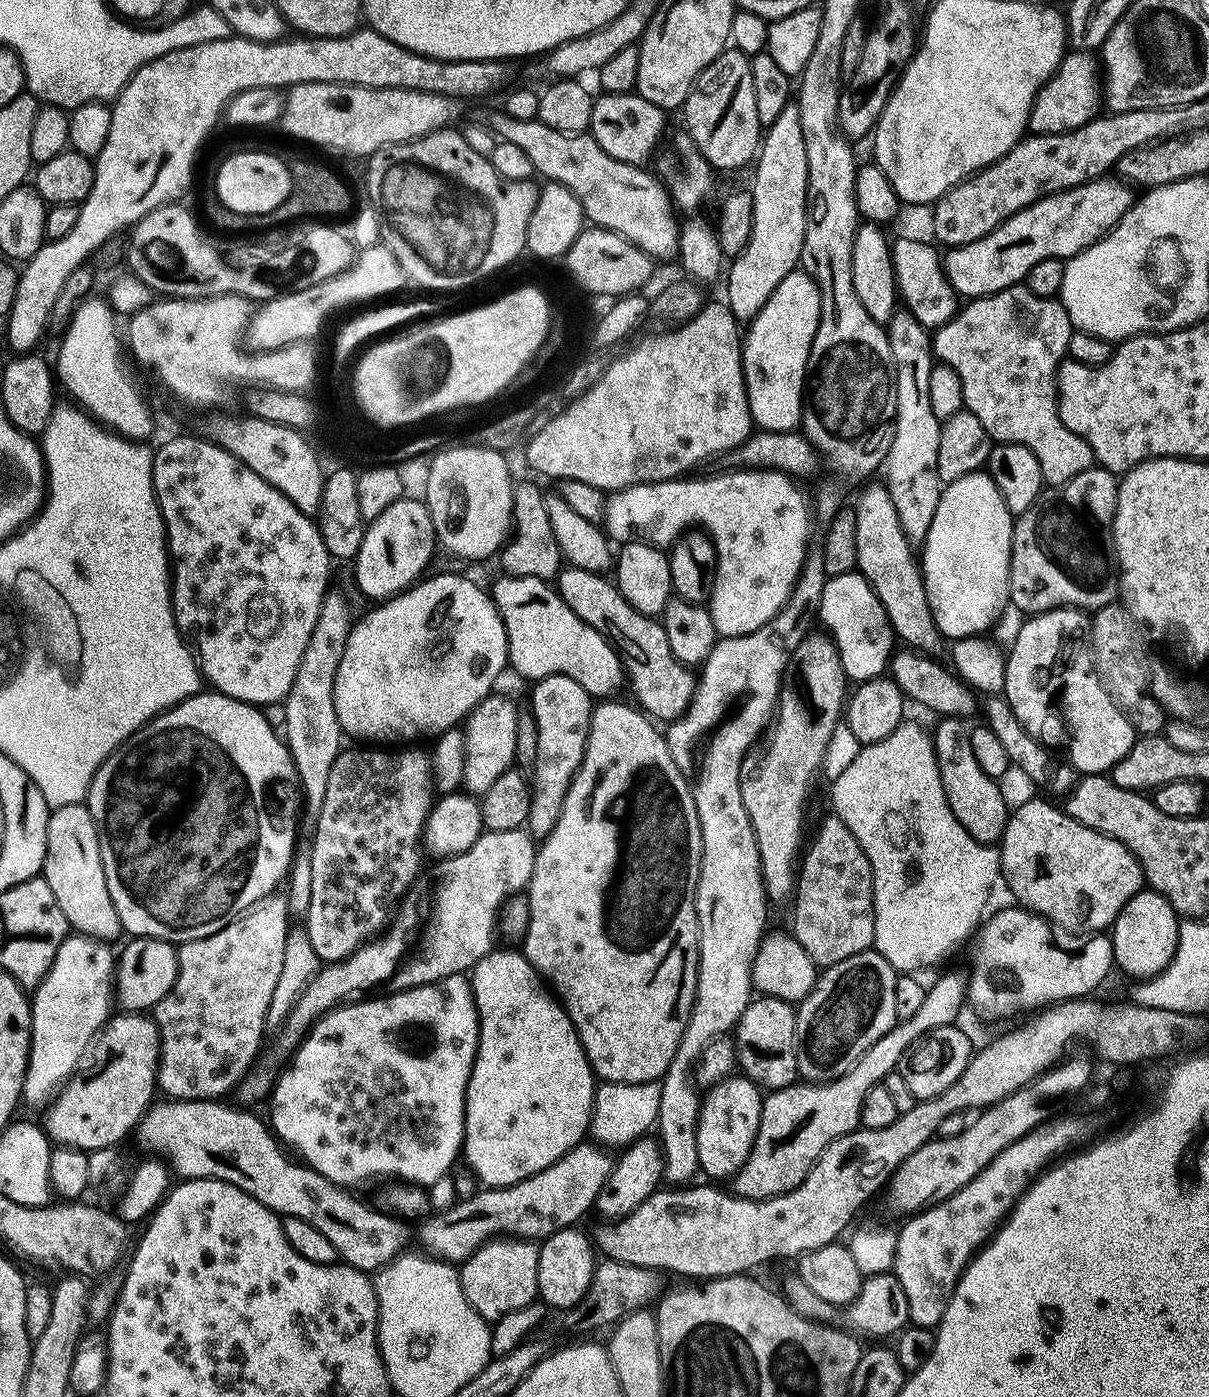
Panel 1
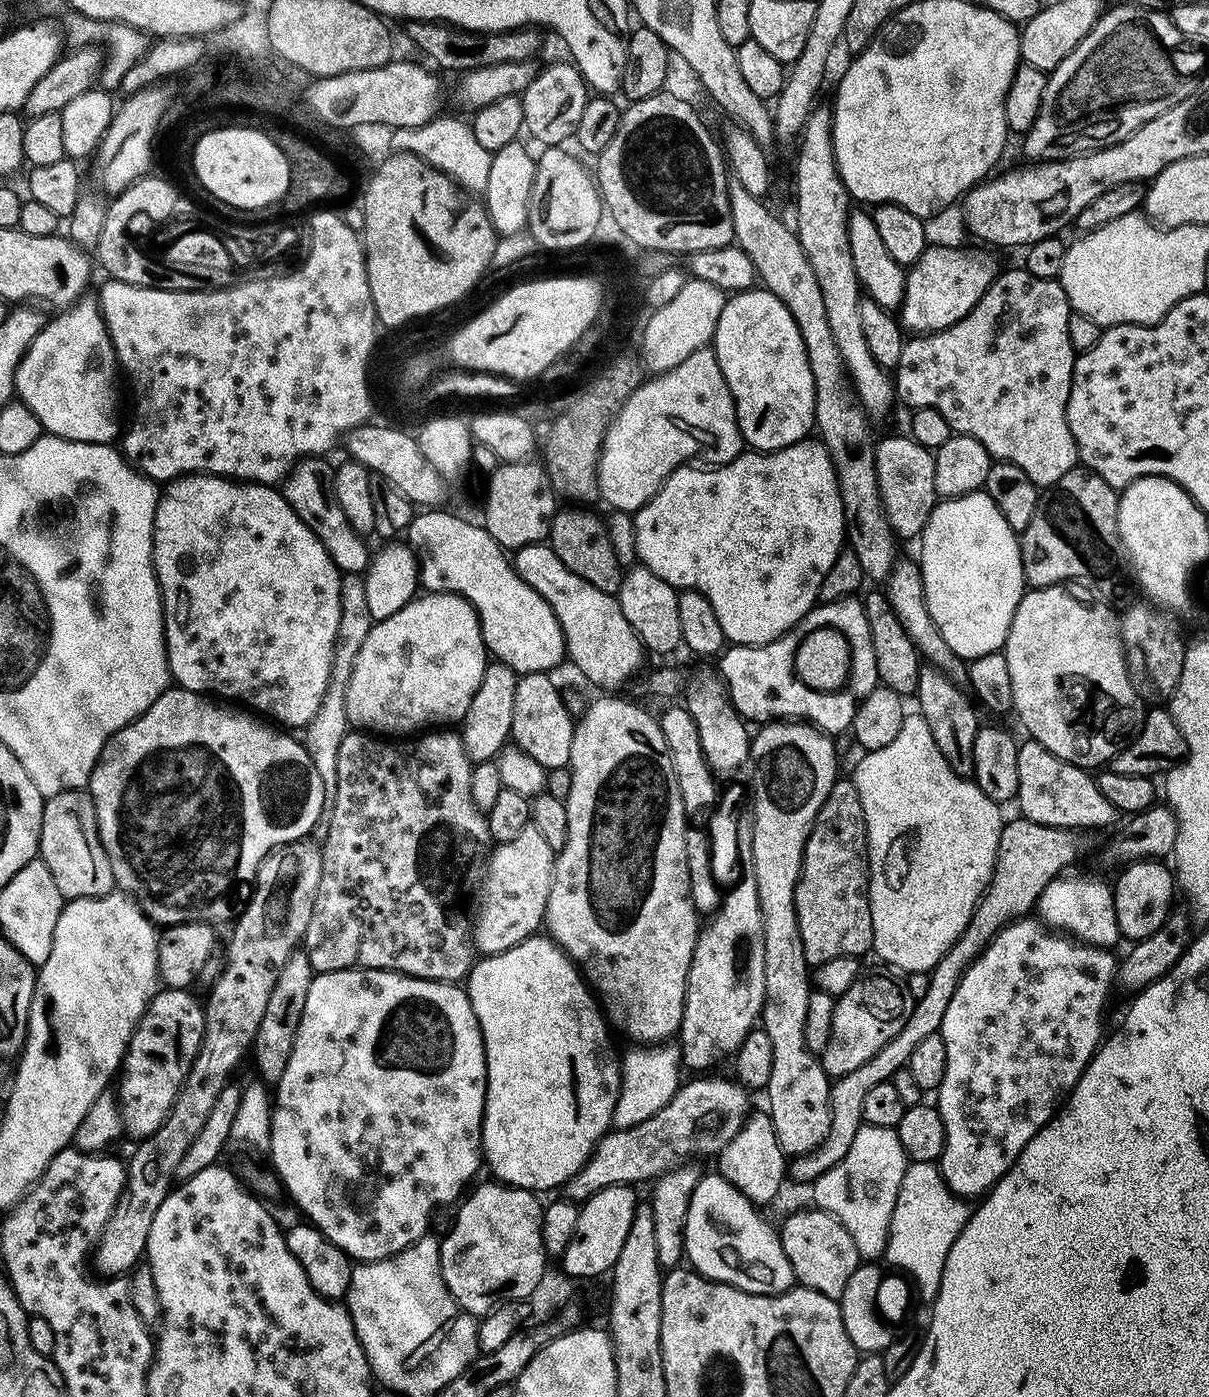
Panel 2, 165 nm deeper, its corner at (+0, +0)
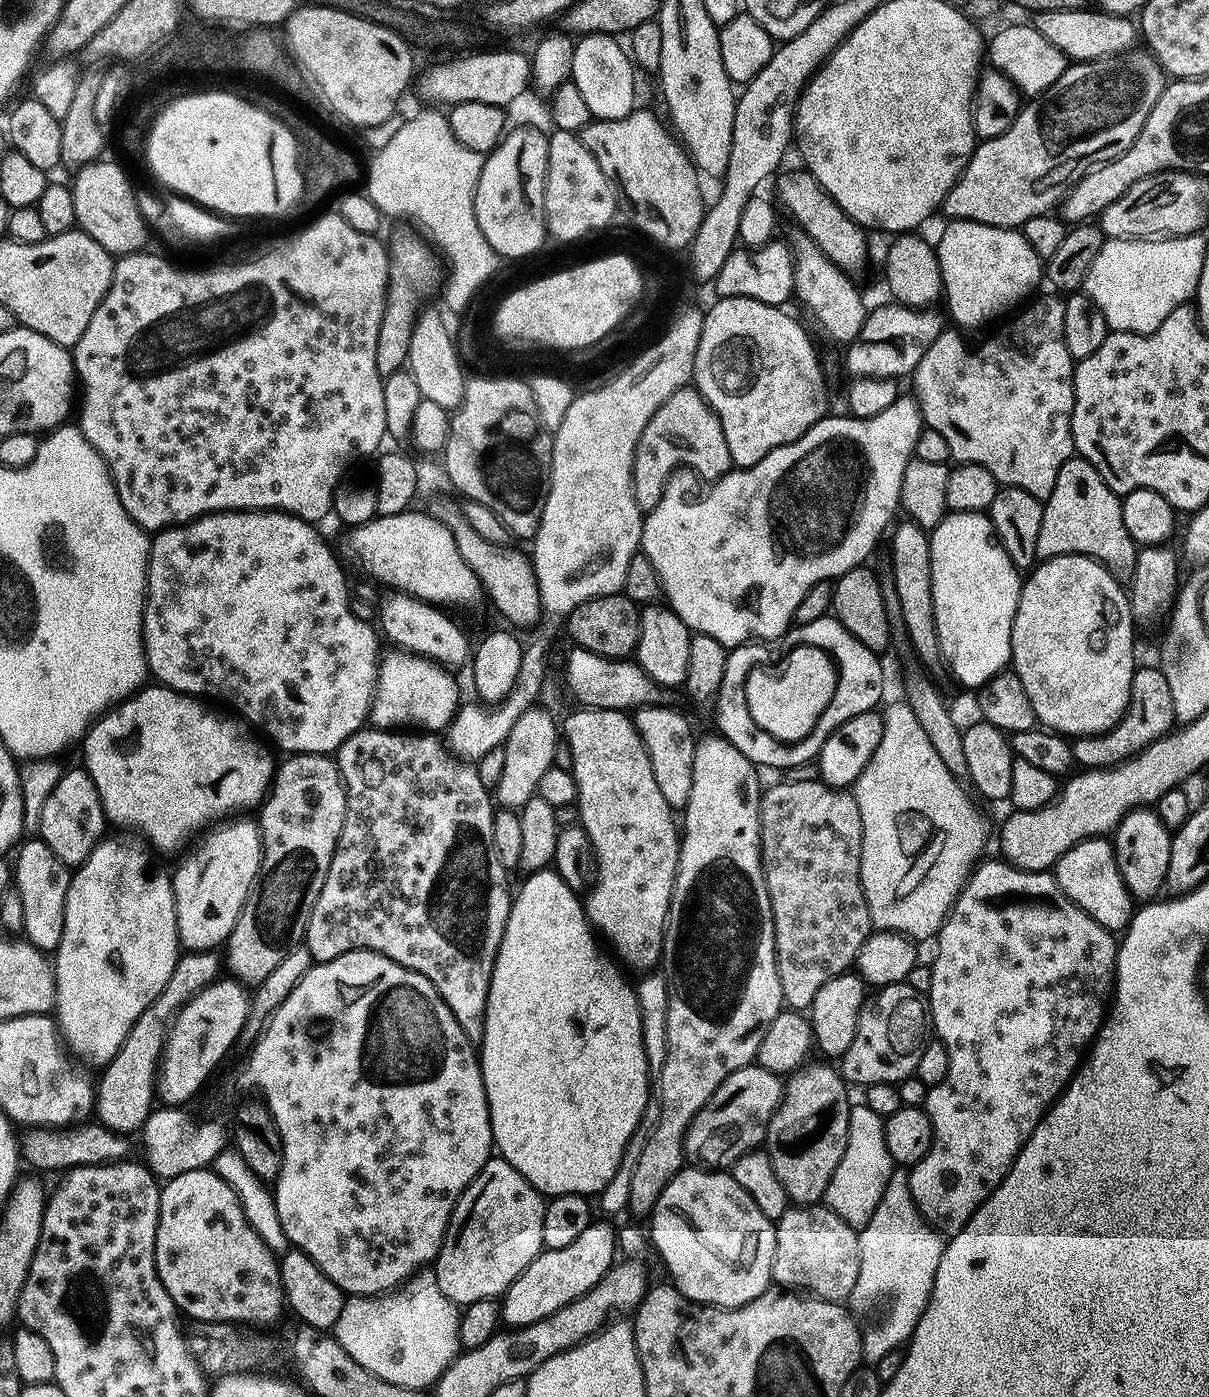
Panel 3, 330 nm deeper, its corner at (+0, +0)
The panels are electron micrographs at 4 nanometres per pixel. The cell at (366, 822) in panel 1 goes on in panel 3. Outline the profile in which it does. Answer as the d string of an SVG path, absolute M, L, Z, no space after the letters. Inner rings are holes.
M365 726L360 731L350 734L346 742L342 742L334 753L334 759L340 776L344 780L344 789L348 799L348 809L340 837L334 850L334 858L330 862L330 870L326 874L326 882L318 894L318 902L314 902L314 910L310 914L308 928L304 931L302 943L309 948L315 963L321 964L333 960L347 952L355 952L357 948L365 948L368 952L377 952L418 974L422 974L436 987L438 994L450 1006L454 1018L458 1018L458 1026L473 1042L484 1038L484 1007L488 1001L488 991L492 981L492 971L496 965L496 955L500 949L500 937L504 931L504 921L508 918L510 892L508 896L509 869L498 862L498 850L494 850L494 800L490 790L478 778L476 764L461 758L455 751L447 752L444 744L436 734L412 734L407 736L404 730L381 730Z

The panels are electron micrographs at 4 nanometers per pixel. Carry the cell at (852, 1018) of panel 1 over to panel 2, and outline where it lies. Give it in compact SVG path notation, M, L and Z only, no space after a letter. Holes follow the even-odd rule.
M861 975L843 994L835 997L829 1040L818 1056L825 1072L832 1078L845 1076L850 1070L858 1070L858 1066L870 1062L870 1058L902 1030L909 1011L909 997L899 983L896 985L888 976Z

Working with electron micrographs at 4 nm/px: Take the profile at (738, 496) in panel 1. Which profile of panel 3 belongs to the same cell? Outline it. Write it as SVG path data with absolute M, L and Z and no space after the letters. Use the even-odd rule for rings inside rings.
M901 395L882 414L874 414L874 418L862 418L851 414L832 416L825 414L814 426L806 430L794 442L786 446L778 446L766 454L766 458L759 460L749 468L733 467L731 472L713 480L705 486L700 477L691 470L677 470L666 482L662 498L654 510L644 516L644 529L640 539L642 555L654 562L654 570L658 570L660 587L667 607L671 608L678 618L693 633L714 638L726 649L739 648L741 644L749 642L767 642L777 640L793 627L796 619L796 607L802 598L815 584L835 581L837 576L846 574L846 570L854 570L865 563L864 560L876 548L880 535L889 531L893 523L892 515L901 507L900 491L902 490L907 464L914 459L916 443L920 437L922 421L920 418L920 405L911 395Z

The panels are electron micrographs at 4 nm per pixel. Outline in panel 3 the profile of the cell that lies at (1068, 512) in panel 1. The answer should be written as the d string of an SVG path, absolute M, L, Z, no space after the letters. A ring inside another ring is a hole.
M1073 458L1065 462L1062 470L1058 470L1058 479L1054 481L1054 490L1050 490L1050 498L1043 501L1042 530L1038 530L1038 557L1049 560L1055 556L1089 556L1091 560L1099 560L1111 576L1121 582L1131 581L1132 571L1136 565L1138 545L1130 538L1126 530L1126 522L1122 522L1122 500L1117 493L1106 486L1102 474L1094 470L1090 462L1082 458Z

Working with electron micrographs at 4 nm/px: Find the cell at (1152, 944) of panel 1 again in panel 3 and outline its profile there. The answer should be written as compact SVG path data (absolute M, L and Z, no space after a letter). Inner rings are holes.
M1147 807L1127 812L1114 833L1114 847L1118 870L1126 882L1128 892L1137 901L1148 902L1159 897L1165 887L1173 833L1160 821L1159 815Z

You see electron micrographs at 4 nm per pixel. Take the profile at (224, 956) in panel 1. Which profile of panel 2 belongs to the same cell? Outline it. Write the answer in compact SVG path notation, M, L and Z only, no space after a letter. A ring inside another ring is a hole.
M358 572L343 573L340 578L338 634L336 635L334 658L330 666L328 689L322 698L318 714L314 714L314 718L302 732L304 749L308 751L310 758L314 762L314 770L318 770L318 775L322 778L324 806L328 810L334 806L336 771L338 770L338 746L342 746L342 738L350 731L350 725L346 718L346 690L350 682L350 674L354 670L354 662L358 658L358 650L362 650L362 642L366 642L366 634L370 634L373 623L369 605L366 602L364 576Z

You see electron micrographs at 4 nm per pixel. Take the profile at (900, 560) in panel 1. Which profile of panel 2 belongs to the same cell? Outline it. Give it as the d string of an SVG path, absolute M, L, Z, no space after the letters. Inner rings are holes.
M897 559L892 573L886 581L886 595L894 614L898 614L898 622L906 630L906 634L914 642L917 652L931 667L942 670L956 684L961 686L969 683L969 665L950 646L946 646L946 638L938 630L934 618L930 618L930 610L926 606L926 594L924 593L924 575L920 573L919 563L915 559Z

